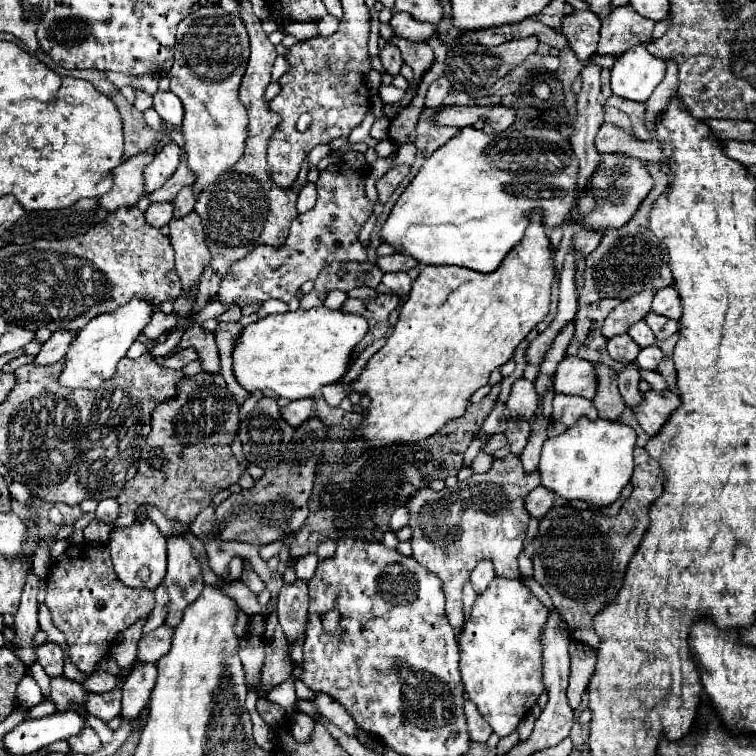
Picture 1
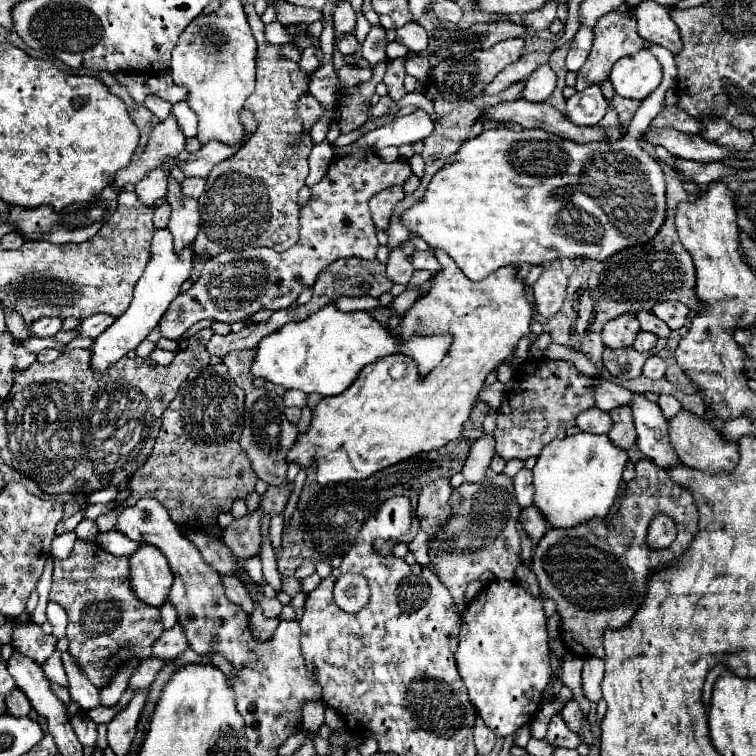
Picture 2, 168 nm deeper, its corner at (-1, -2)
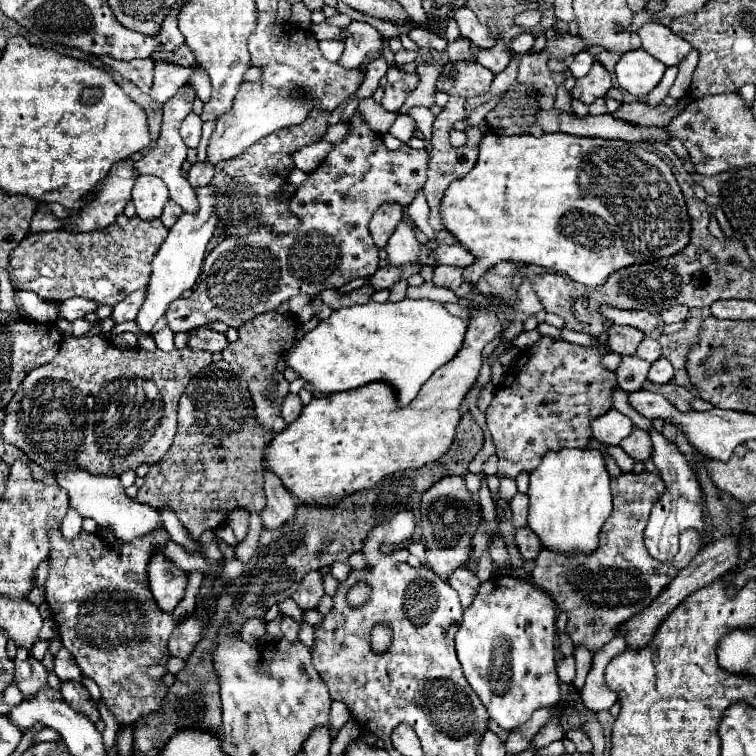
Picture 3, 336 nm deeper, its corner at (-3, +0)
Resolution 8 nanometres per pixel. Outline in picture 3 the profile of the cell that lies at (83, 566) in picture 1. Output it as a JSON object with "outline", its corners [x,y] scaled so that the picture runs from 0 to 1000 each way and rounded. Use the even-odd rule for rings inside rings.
{"outline":[[[69,688],[63,693],[66,709],[66,759],[61,767],[61,794],[66,799],[69,815],[77,828],[79,847],[90,862],[101,870],[111,894],[122,897],[132,913],[140,937],[148,942],[159,960],[180,955],[190,942],[201,942],[217,926],[222,910],[214,907],[212,897],[220,892],[222,865],[222,841],[233,823],[228,812],[209,804],[201,794],[196,765],[193,765],[193,746],[201,738],[201,725],[206,720],[220,720],[225,714],[217,698],[201,704],[201,709],[180,712],[169,720],[161,717],[161,725],[153,730],[143,717],[138,717],[130,706],[106,704],[98,714],[85,714],[79,696]]]}

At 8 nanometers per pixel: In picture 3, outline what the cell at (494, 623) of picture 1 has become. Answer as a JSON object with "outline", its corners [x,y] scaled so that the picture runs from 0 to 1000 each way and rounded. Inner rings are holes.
{"outline":[[[653,762],[646,770],[640,770],[627,796],[614,807],[614,820],[608,825],[608,833],[603,836],[606,873],[624,913],[643,934],[648,952],[672,968],[688,963],[704,947],[706,939],[730,934],[733,929],[741,926],[735,870],[733,870],[733,852],[735,852],[733,823],[735,823],[735,804],[730,799],[730,791],[706,772],[677,762]]]}

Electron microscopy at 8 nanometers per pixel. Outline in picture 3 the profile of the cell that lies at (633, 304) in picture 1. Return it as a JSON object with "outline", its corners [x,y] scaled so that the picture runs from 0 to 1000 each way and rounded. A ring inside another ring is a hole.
{"outline":[[[810,429],[804,434],[804,458],[810,466],[817,468],[839,468],[841,458],[849,452],[854,442],[836,431],[815,431]]]}

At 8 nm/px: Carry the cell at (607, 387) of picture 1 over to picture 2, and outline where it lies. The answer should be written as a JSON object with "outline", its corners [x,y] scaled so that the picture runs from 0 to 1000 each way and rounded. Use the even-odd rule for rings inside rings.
{"outline":[[[820,537],[807,545],[812,553],[812,566],[804,571],[804,579],[820,593],[820,595],[833,595],[841,587],[841,569],[839,569],[839,553],[836,542],[828,537]]]}

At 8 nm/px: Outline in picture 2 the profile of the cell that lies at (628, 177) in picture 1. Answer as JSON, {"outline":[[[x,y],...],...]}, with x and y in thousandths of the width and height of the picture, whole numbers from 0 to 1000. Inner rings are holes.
{"outline":[[[860,61],[860,66],[878,87],[878,103],[873,114],[849,132],[831,167],[831,180],[810,190],[762,190],[720,172],[640,172],[635,180],[616,185],[608,201],[574,230],[563,259],[532,286],[534,296],[561,315],[571,331],[590,331],[622,370],[640,370],[646,362],[675,349],[709,352],[743,341],[783,341],[796,347],[817,331],[860,320],[876,302],[881,286],[881,243],[873,217],[844,193],[841,183],[860,169],[862,156],[876,146],[878,127],[894,114],[897,101],[892,71],[870,61]]]}

